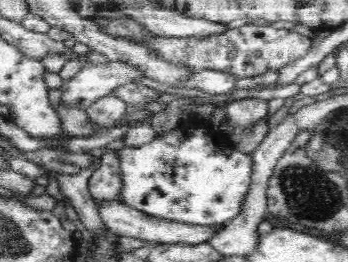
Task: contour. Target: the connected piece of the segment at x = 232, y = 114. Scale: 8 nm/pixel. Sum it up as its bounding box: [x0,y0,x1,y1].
[225,97,269,127]

